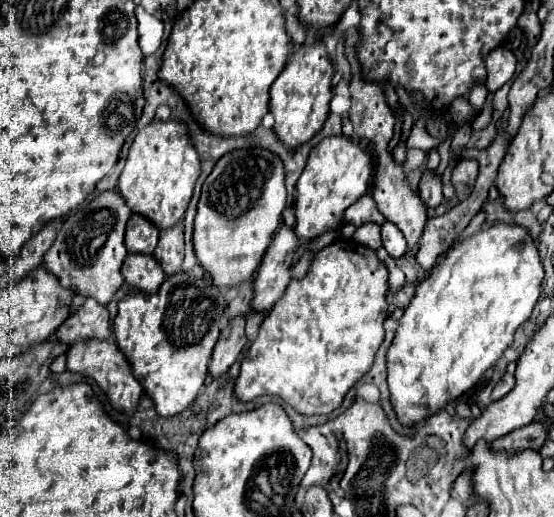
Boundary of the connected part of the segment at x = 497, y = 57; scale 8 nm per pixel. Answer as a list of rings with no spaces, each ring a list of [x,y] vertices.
[[[499,47],[485,57],[485,67],[489,71],[487,89],[495,93],[503,83],[507,83],[515,75],[517,59],[511,51]]]

